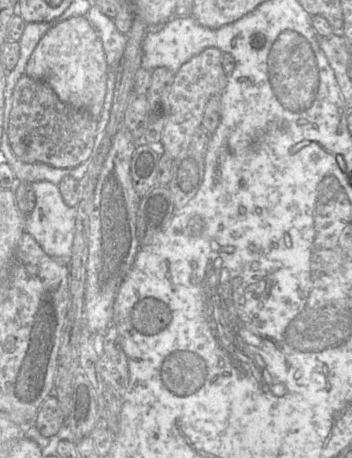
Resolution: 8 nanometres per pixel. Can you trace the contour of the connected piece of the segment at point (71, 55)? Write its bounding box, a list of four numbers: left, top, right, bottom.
[25,16,109,117]

